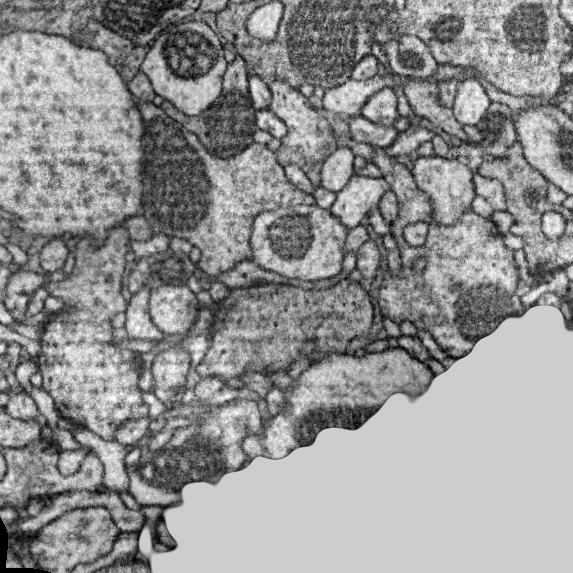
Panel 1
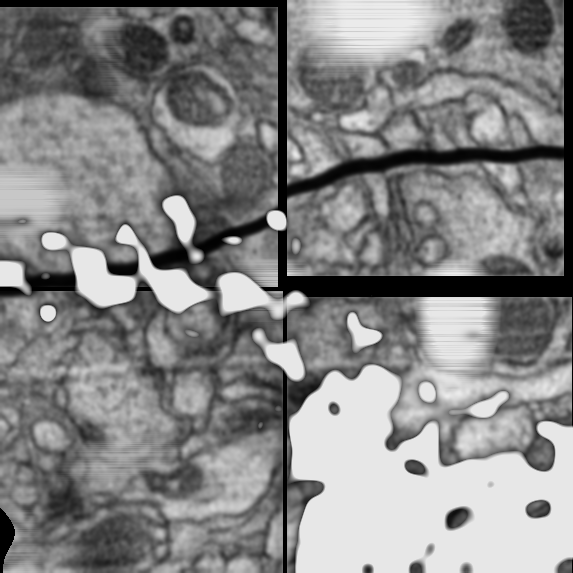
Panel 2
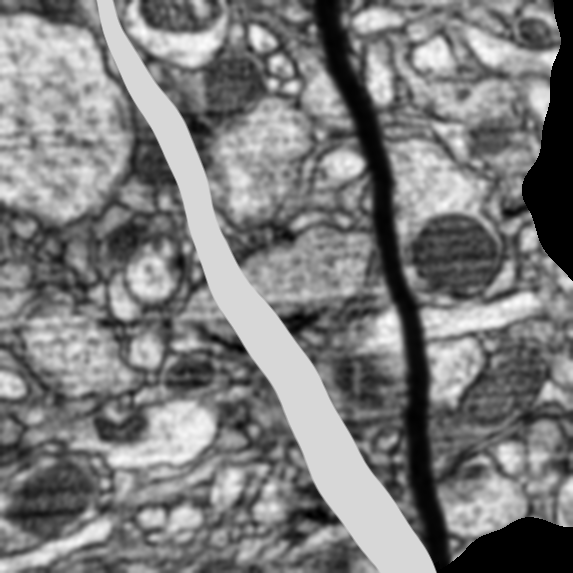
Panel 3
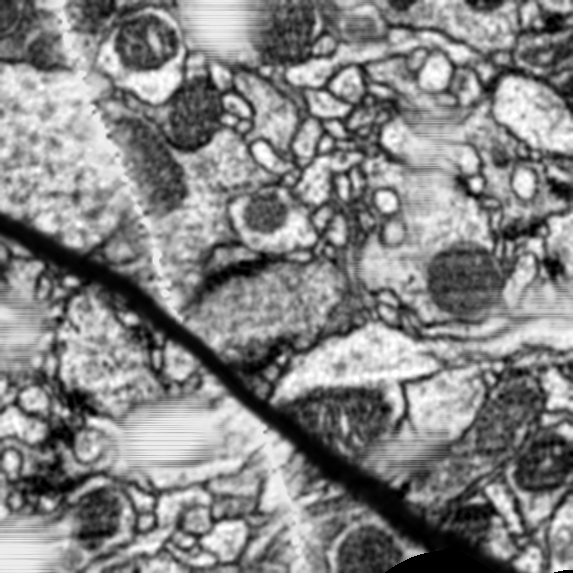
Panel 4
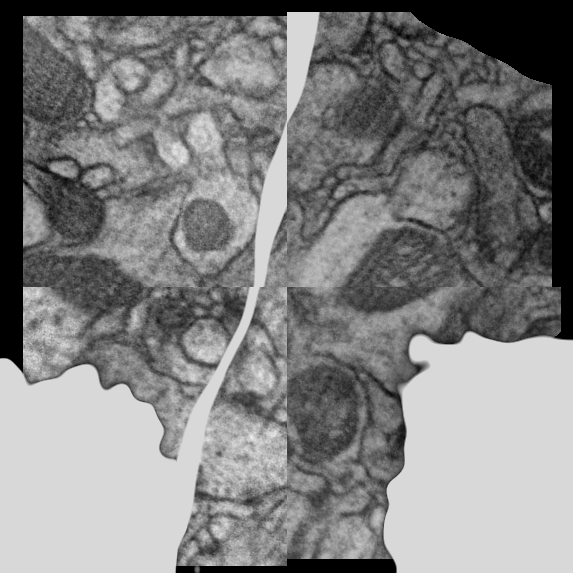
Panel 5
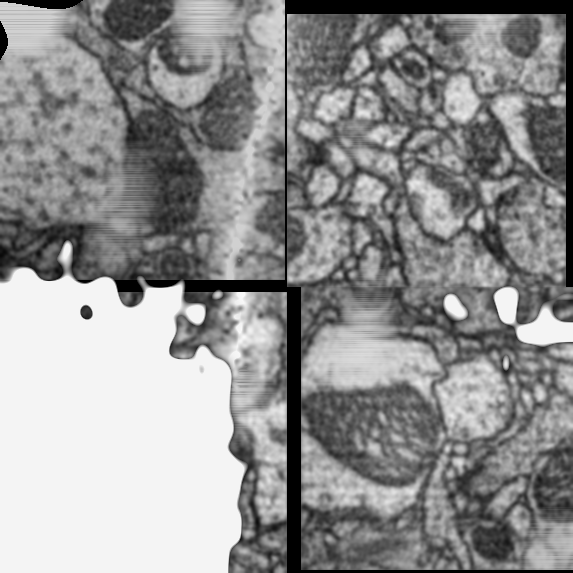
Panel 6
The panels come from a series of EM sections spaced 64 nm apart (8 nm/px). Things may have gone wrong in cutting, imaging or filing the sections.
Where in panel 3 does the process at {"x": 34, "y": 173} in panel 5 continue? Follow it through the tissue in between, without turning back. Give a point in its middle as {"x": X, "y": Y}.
{"x": 221, "y": 93}

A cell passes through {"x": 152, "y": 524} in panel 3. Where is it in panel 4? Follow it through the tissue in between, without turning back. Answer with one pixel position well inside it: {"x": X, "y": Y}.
{"x": 197, "y": 520}

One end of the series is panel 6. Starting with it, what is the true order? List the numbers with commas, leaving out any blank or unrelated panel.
6, 5, 1, 4, 2, 3

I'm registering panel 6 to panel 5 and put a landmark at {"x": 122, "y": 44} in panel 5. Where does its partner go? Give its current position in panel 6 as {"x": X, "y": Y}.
{"x": 391, "y": 88}

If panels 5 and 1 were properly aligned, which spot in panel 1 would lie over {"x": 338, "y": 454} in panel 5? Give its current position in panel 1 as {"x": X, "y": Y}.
{"x": 159, "y": 488}

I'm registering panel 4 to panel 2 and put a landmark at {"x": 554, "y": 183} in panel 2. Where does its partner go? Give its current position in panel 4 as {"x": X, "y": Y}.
{"x": 513, "y": 167}

